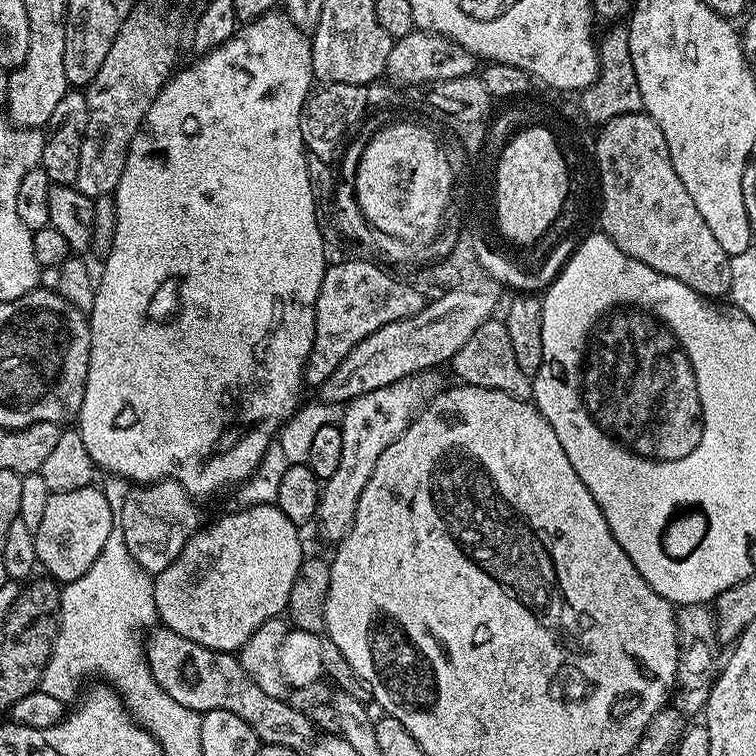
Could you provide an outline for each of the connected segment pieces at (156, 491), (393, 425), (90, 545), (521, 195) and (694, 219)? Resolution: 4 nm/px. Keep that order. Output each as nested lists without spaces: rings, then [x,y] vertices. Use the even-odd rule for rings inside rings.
[[[160,480],[129,489],[122,508],[120,529],[126,550],[130,550],[134,562],[138,562],[142,570],[149,574],[161,572],[178,558],[178,554],[182,554],[182,546],[186,546],[200,524],[194,504],[195,501],[176,480]]]
[[[399,380],[390,386],[364,392],[348,401],[339,423],[342,458],[338,461],[338,471],[329,480],[323,481],[320,505],[316,511],[320,532],[326,539],[332,540],[331,542],[344,539],[354,522],[358,498],[362,490],[366,490],[366,482],[370,482],[370,474],[374,474],[378,458],[382,458],[384,451],[407,430],[416,413],[431,399],[430,394],[422,396],[422,386],[418,388],[416,384],[403,384]]]
[[[99,487],[66,490],[49,495],[42,523],[36,531],[36,563],[61,585],[74,582],[90,570],[94,558],[102,554],[106,538],[112,533],[112,514],[106,494]]]
[[[520,132],[520,140],[514,141],[514,148],[505,155],[502,171],[498,174],[499,198],[495,211],[508,239],[517,244],[546,235],[548,227],[565,211],[564,186],[563,167],[546,133]]]
[[[647,112],[622,114],[618,118],[610,118],[599,129],[594,151],[598,153],[604,173],[605,205],[598,212],[603,235],[609,236],[624,253],[654,270],[658,274],[666,274],[670,278],[678,278],[690,290],[694,290],[705,298],[724,298],[730,290],[730,258],[718,241],[714,238],[710,226],[698,214],[698,206],[694,206],[694,198],[682,186],[682,178],[674,174],[674,166],[670,162],[670,150],[666,146],[666,138],[662,138],[662,130],[658,130],[658,122],[650,118]]]

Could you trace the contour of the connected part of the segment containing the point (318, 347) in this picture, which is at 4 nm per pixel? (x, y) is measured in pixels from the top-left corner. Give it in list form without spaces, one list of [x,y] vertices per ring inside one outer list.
[[[368,258],[340,260],[337,264],[329,263],[324,269],[322,286],[316,303],[316,329],[314,330],[314,346],[308,355],[304,367],[304,378],[309,385],[319,386],[374,330],[384,324],[398,322],[407,316],[418,314],[424,309],[426,296],[419,287],[403,284],[395,280],[388,272],[379,268],[379,263]]]

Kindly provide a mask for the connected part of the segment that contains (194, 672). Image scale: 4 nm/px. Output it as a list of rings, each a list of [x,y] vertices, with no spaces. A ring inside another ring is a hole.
[[[157,626],[147,633],[146,655],[154,682],[181,706],[201,714],[210,710],[230,710],[230,714],[238,714],[242,722],[250,725],[264,744],[297,750],[311,745],[313,721],[305,713],[290,707],[287,699],[279,700],[266,694],[252,681],[233,653],[215,652],[195,644],[190,638],[182,638],[182,634],[174,634],[174,630]]]

